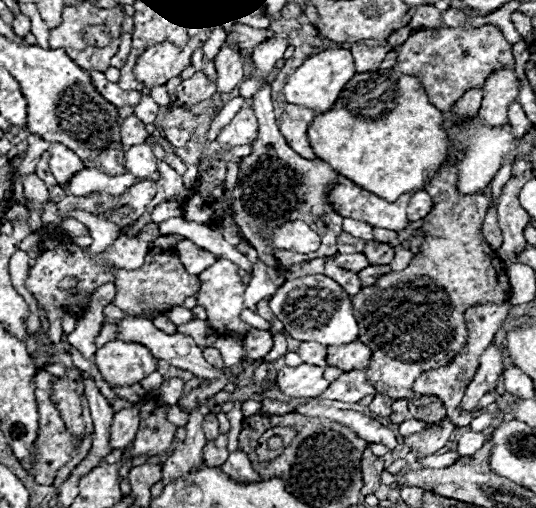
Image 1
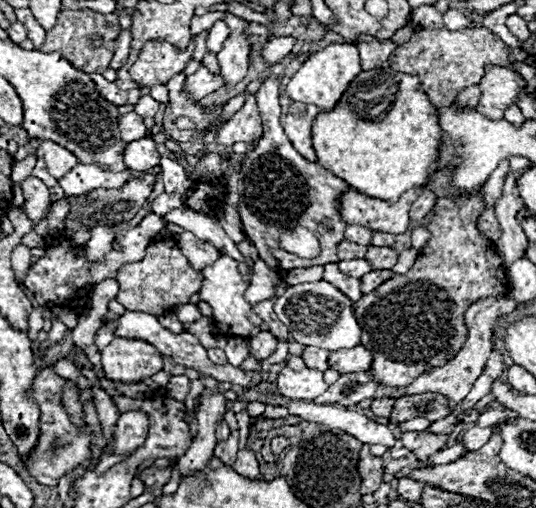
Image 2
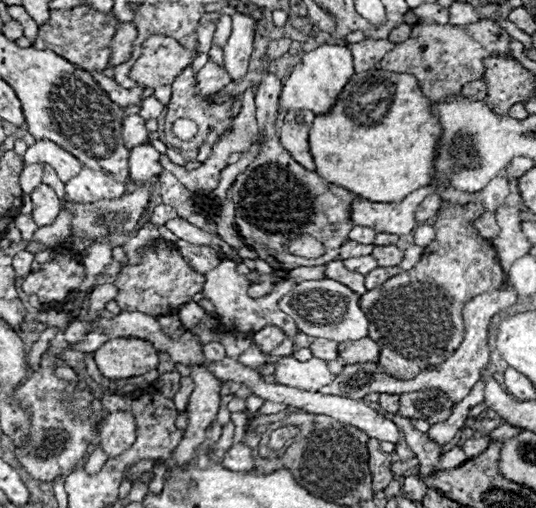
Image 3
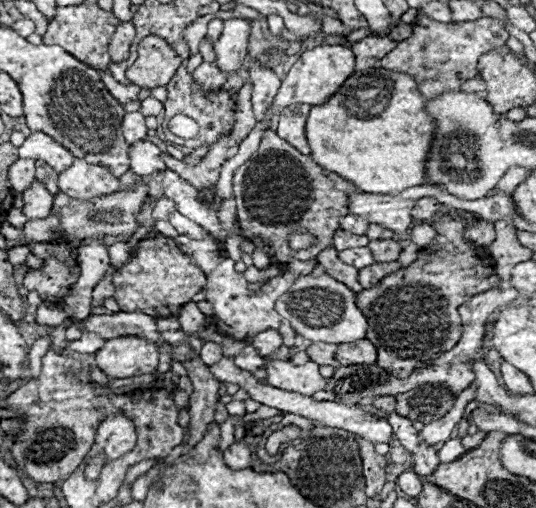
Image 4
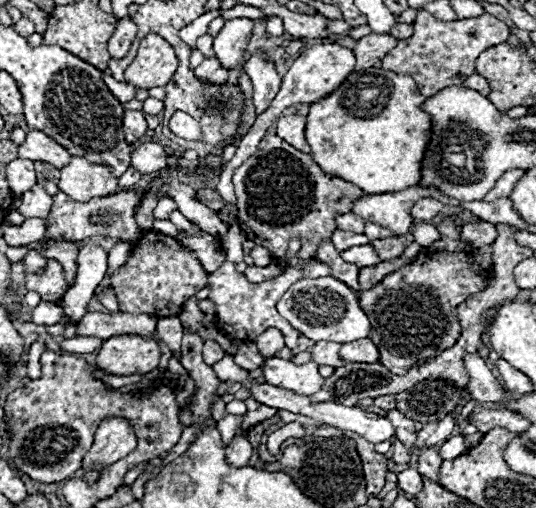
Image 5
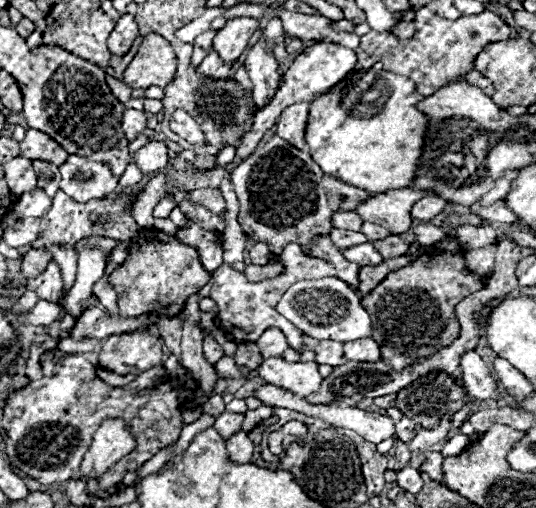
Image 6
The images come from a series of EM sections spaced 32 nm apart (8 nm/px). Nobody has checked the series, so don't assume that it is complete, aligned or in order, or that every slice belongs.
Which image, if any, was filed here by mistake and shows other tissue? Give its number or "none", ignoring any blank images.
none

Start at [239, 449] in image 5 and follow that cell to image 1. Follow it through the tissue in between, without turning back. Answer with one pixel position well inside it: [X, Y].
[238, 467]

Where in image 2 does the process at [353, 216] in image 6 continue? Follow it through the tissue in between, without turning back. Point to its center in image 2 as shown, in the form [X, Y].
[360, 235]

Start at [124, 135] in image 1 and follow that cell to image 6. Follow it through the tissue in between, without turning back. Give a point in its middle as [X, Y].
[134, 123]

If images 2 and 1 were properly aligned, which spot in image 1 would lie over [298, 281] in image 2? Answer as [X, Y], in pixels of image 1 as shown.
[297, 276]

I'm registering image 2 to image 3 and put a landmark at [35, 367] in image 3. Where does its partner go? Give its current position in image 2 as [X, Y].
[42, 366]

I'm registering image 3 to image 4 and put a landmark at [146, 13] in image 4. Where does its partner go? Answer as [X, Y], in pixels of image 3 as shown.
[150, 11]

